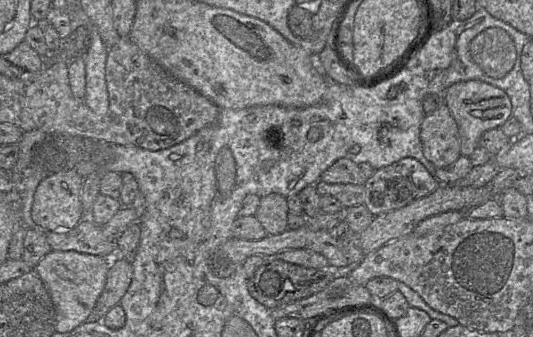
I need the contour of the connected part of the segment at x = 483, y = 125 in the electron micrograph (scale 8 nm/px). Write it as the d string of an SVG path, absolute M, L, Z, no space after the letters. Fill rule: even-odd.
M483 81L457 82L446 89L444 98L458 127L461 155L468 158L479 146L484 132L500 128L506 120L512 117L512 105L506 92Z

